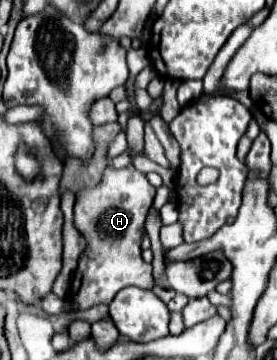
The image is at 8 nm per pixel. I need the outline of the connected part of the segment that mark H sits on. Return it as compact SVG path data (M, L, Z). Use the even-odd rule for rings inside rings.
M130 165L120 171L106 167L102 183L92 191L80 191L76 197L74 225L88 241L88 249L80 255L70 283L70 297L80 309L110 303L122 287L136 286L149 290L154 287L152 265L146 263L141 254L144 221L154 195L156 189L148 183L146 175Z

